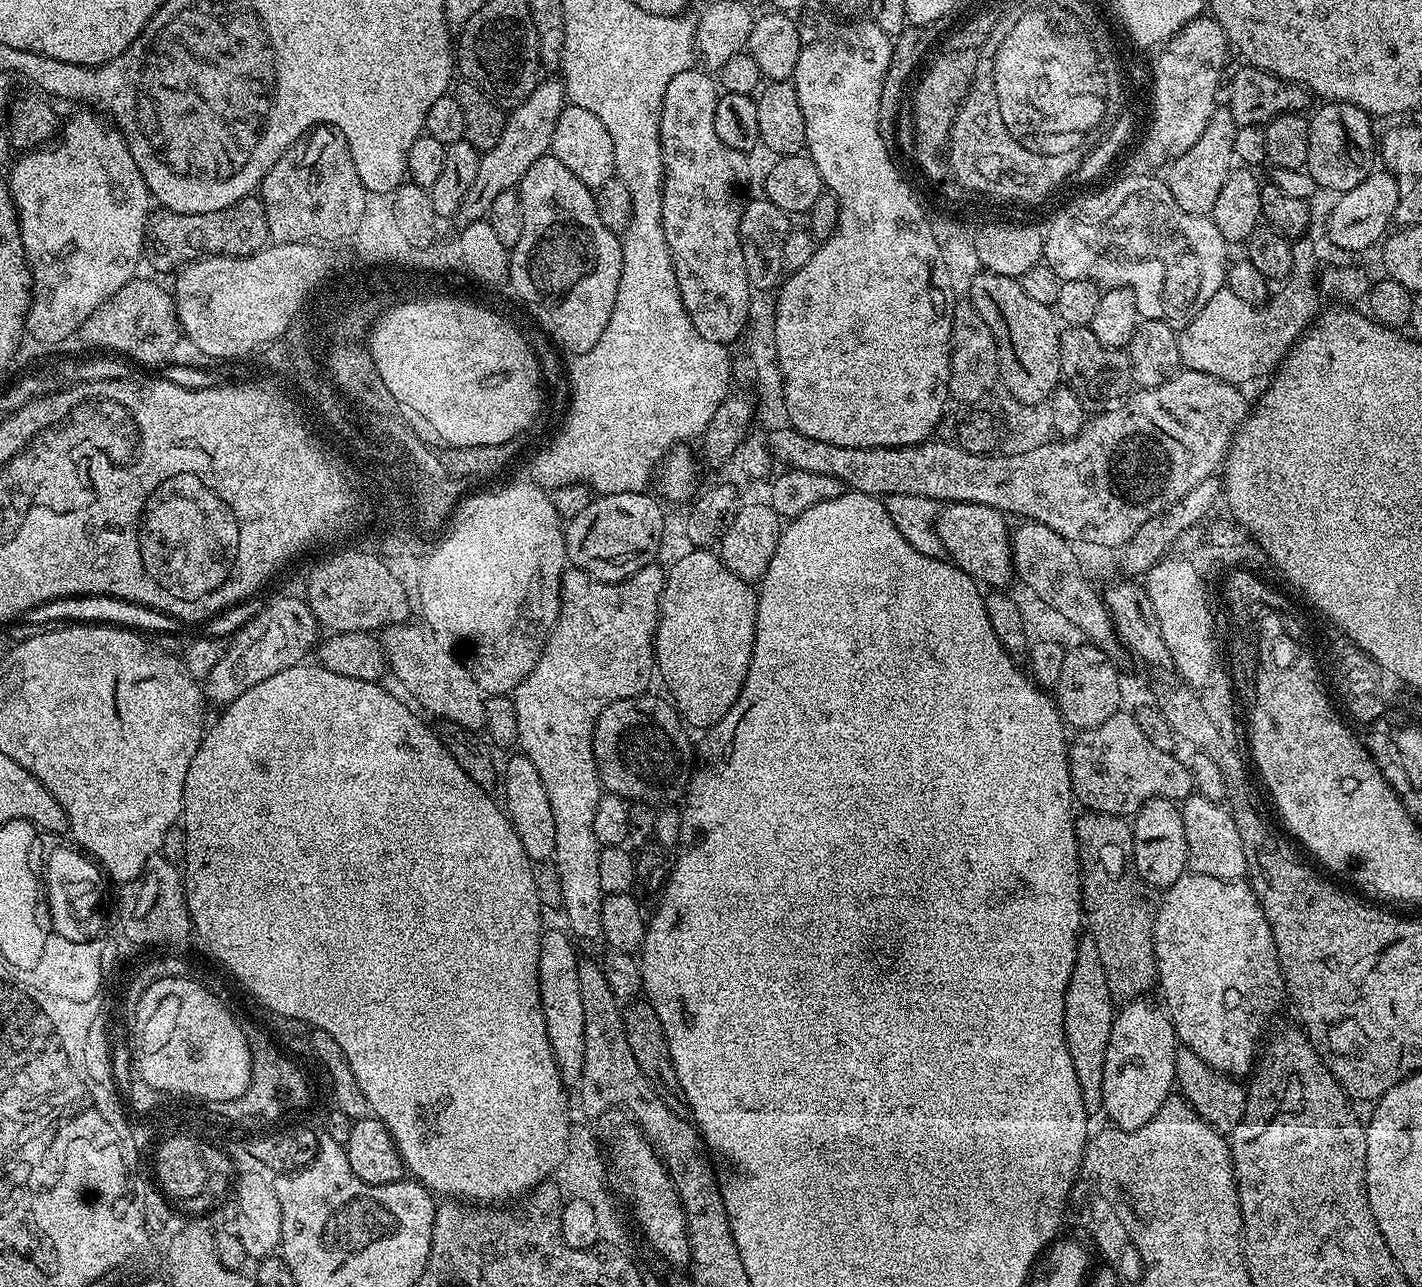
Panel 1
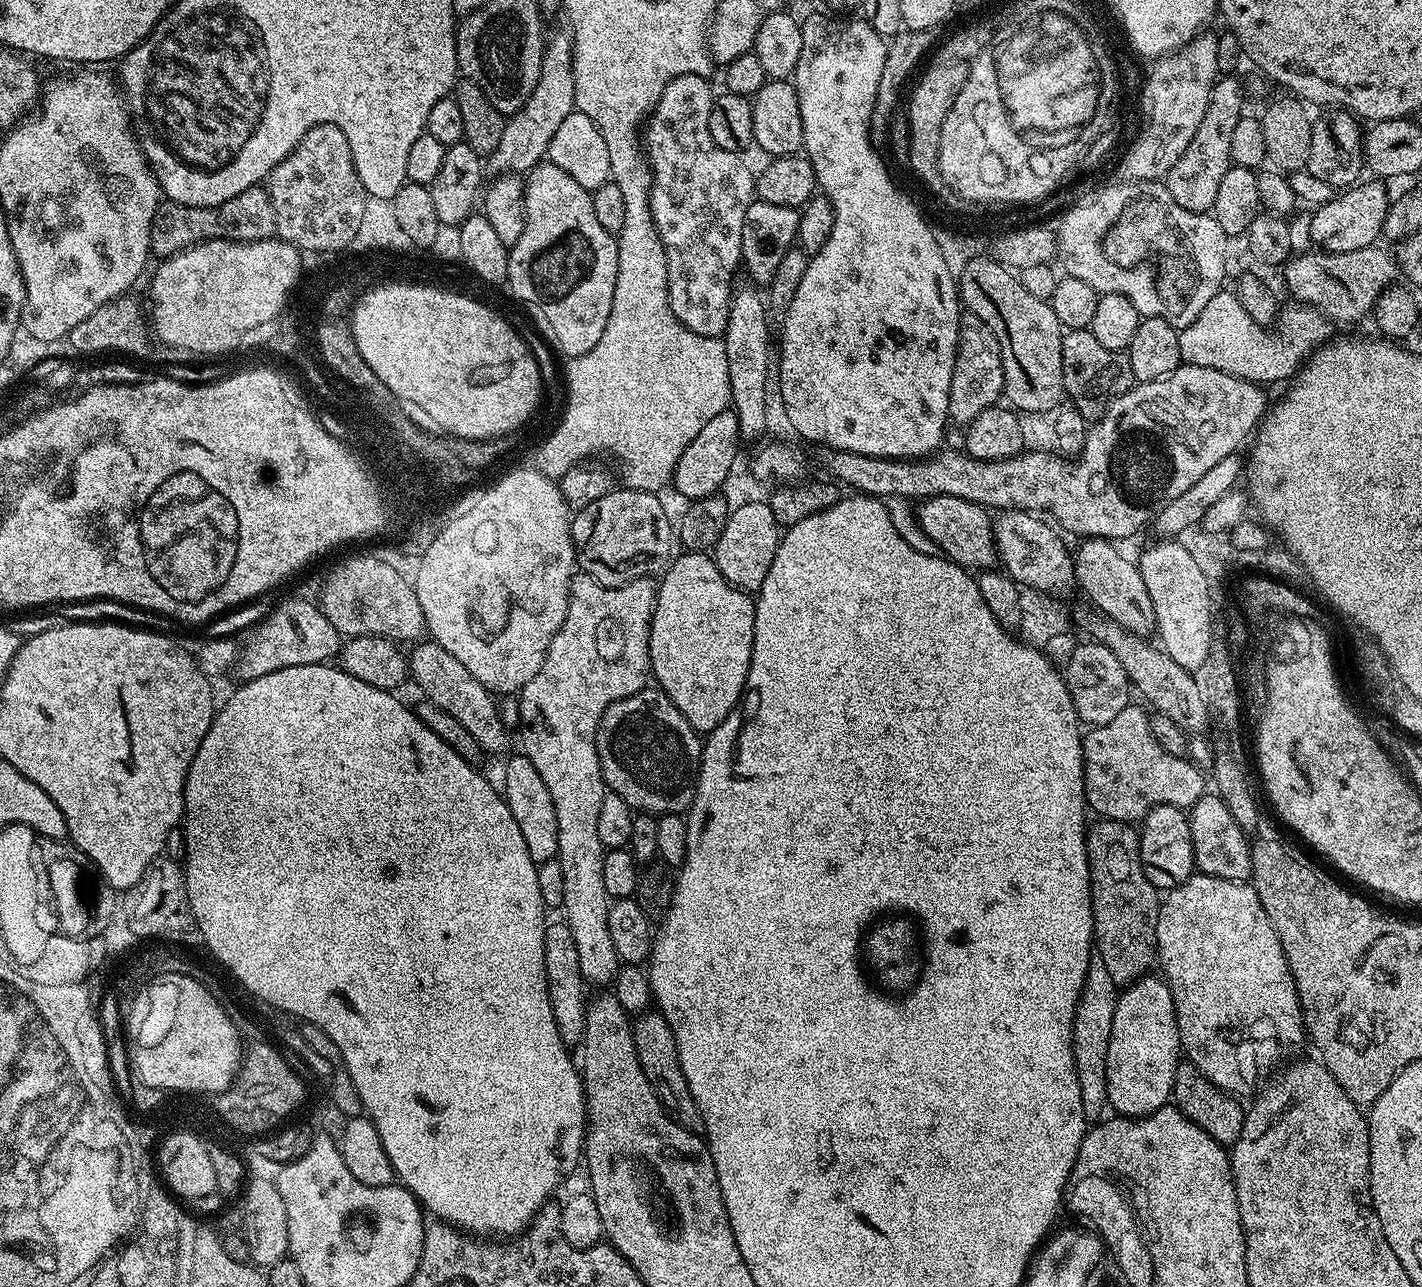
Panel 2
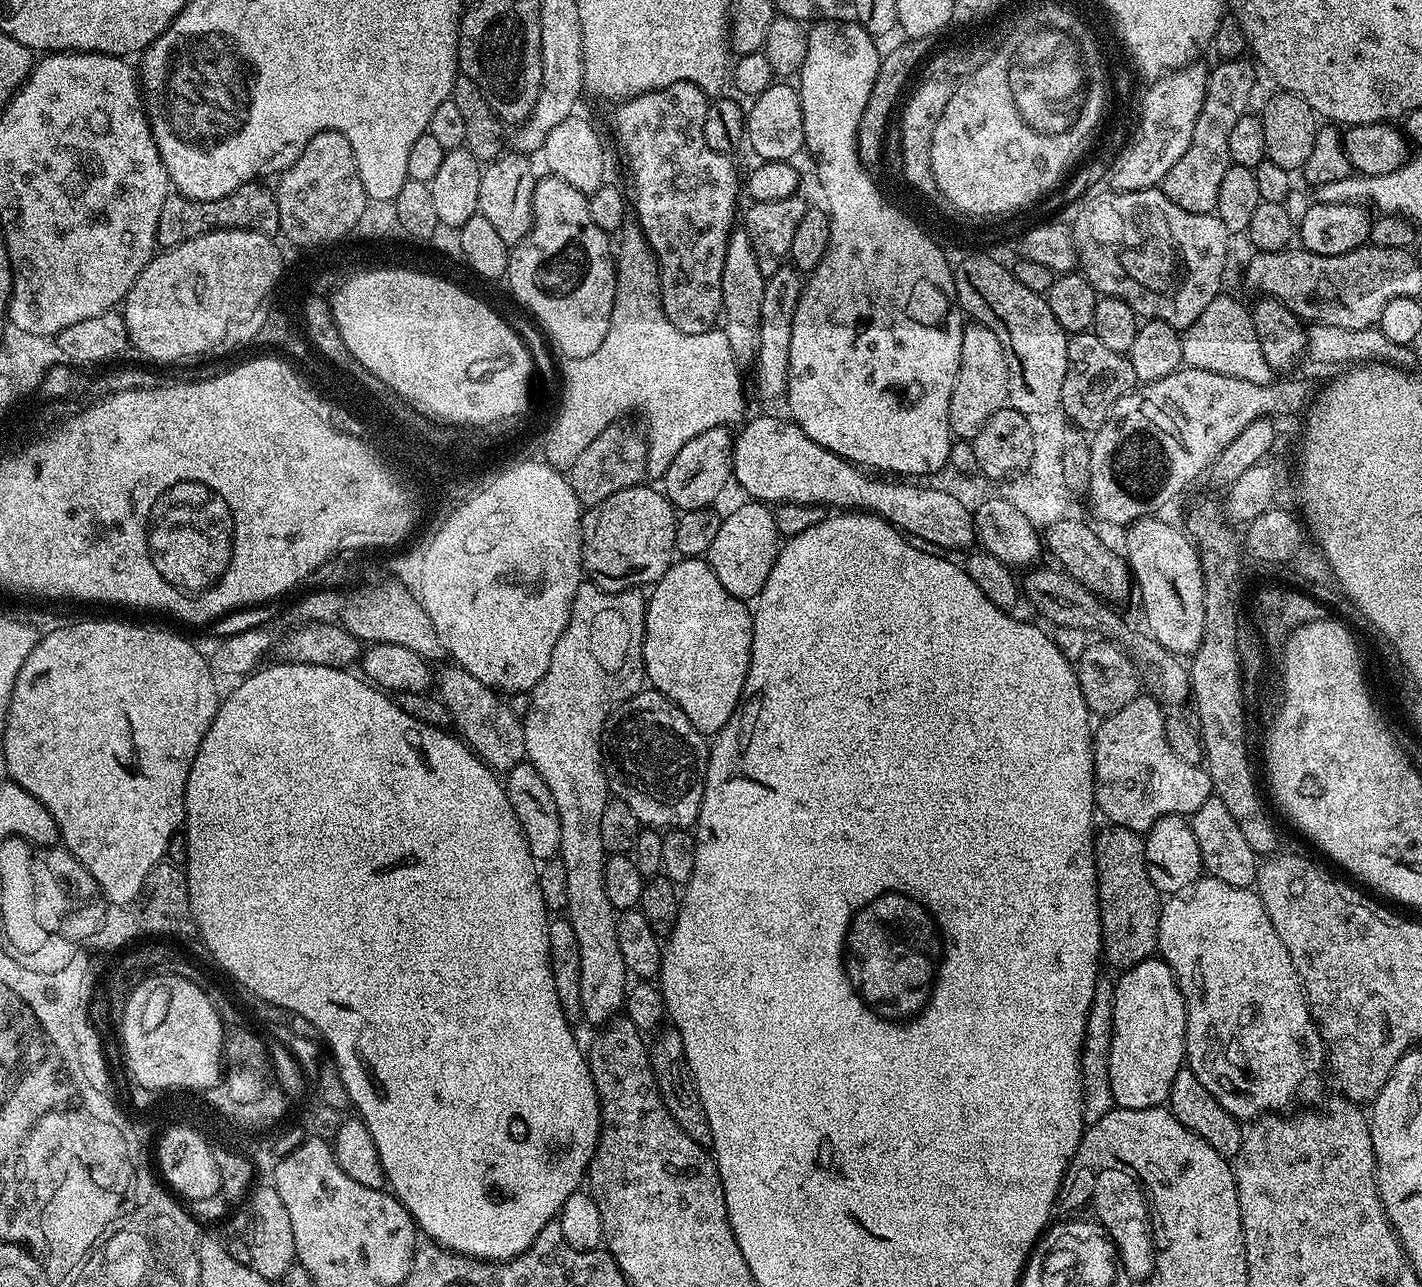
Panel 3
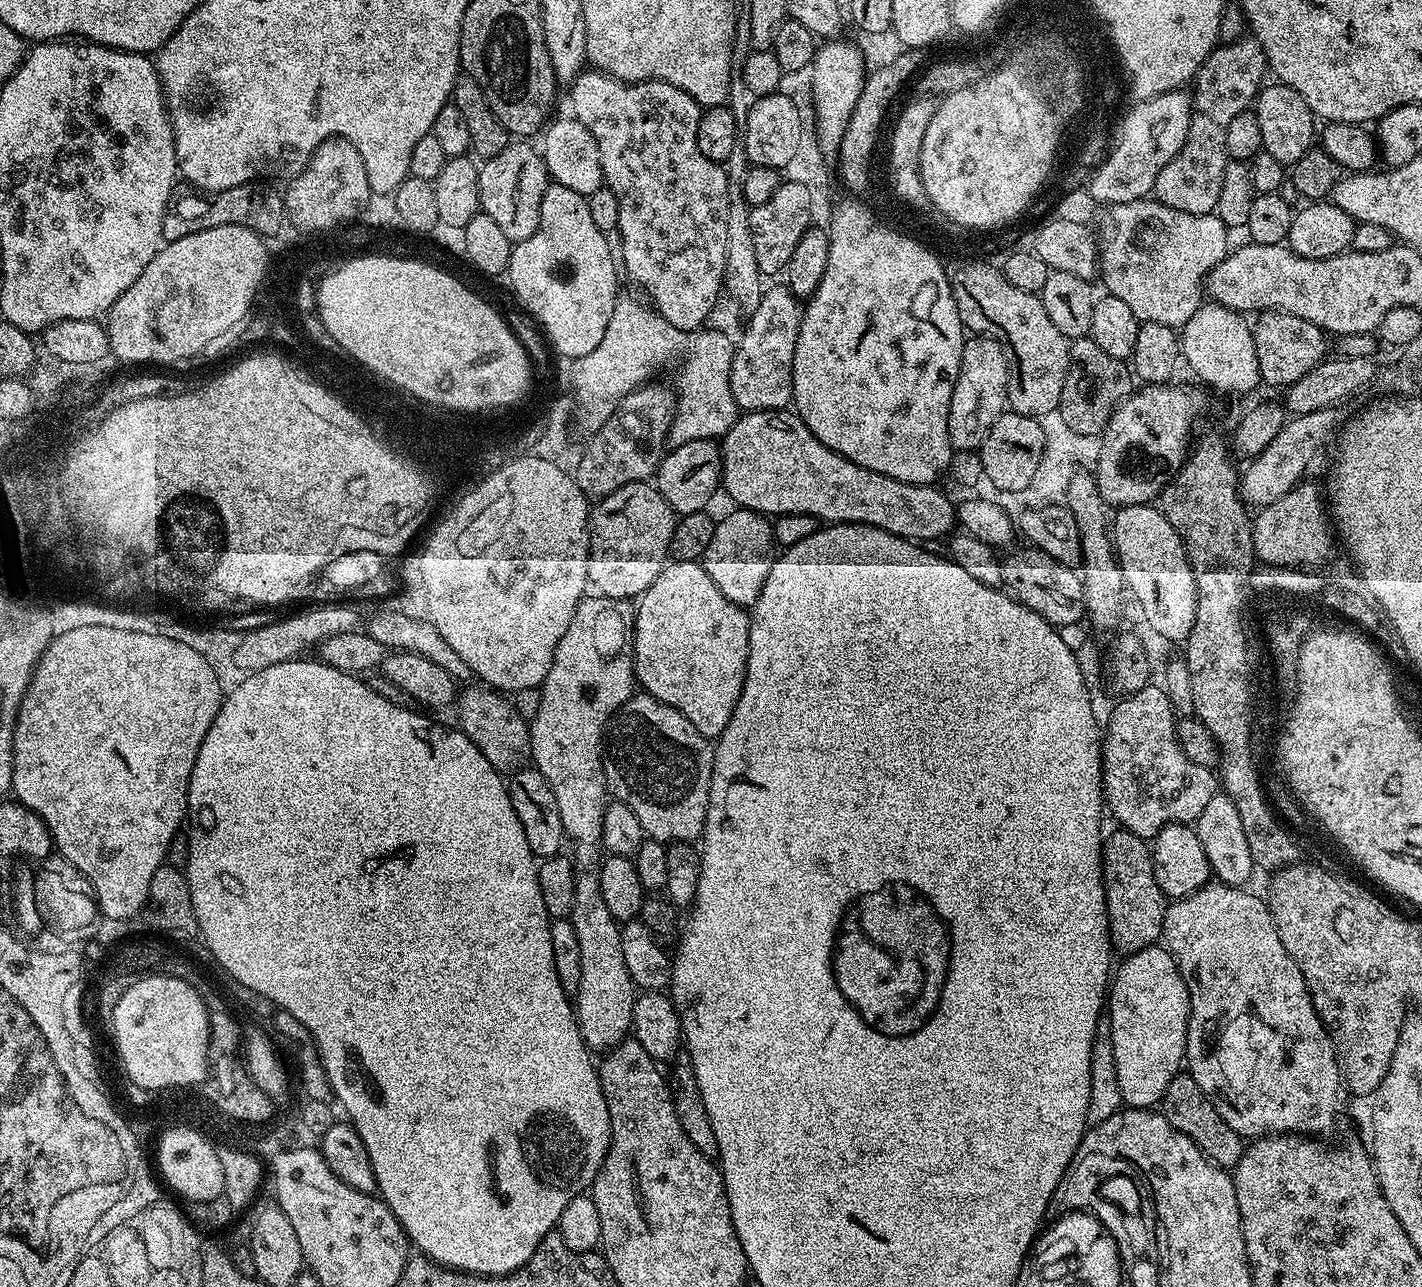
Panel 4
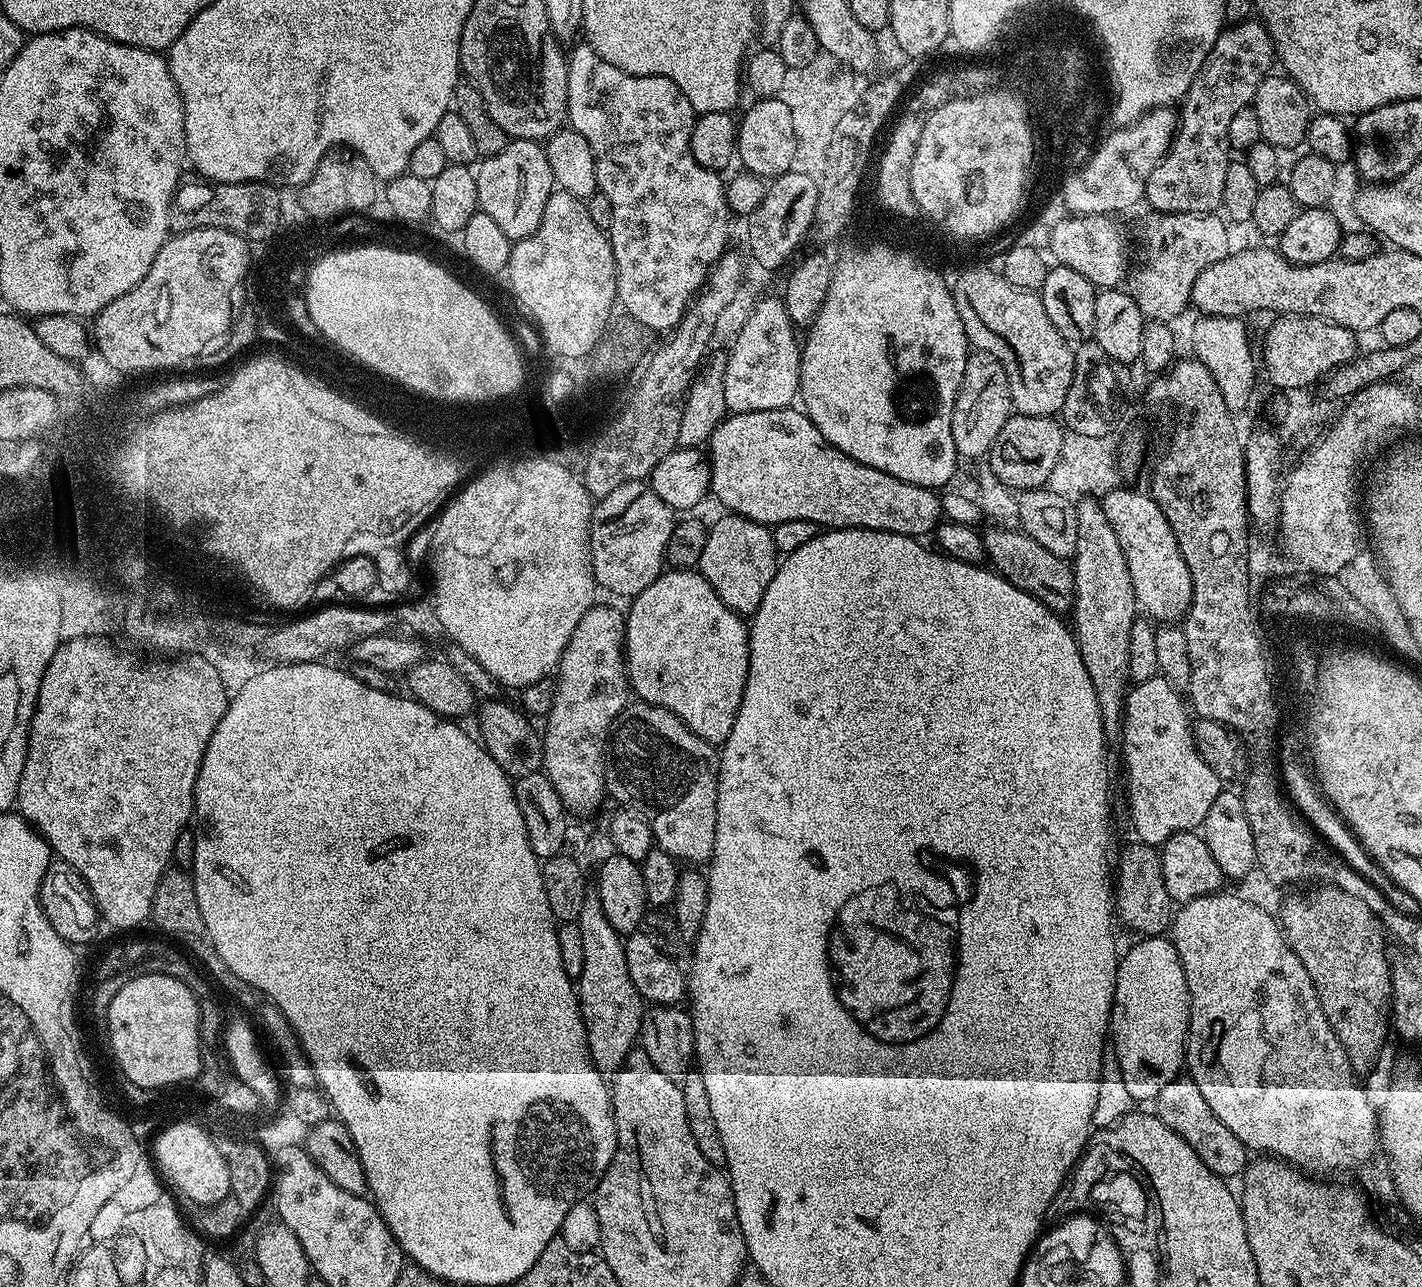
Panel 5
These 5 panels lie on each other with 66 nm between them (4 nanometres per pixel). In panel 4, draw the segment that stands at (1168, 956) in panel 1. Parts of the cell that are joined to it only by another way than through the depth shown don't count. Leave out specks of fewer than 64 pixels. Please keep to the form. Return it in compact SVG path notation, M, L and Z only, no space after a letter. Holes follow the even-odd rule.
M1209 882L1194 894L1176 898L1164 909L1163 943L1176 958L1180 968L1180 976L1186 982L1186 990L1190 998L1190 1014L1188 1015L1188 1050L1186 1068L1198 1082L1198 1086L1208 1096L1208 1101L1218 1110L1218 1114L1239 1136L1245 1138L1263 1138L1273 1134L1287 1134L1292 1128L1325 1128L1331 1124L1332 1112L1337 1103L1336 1066L1333 1064L1336 1048L1324 1028L1324 1023L1312 1005L1306 982L1302 978L1302 970L1286 954L1286 946L1282 946L1282 938L1278 938L1278 930L1274 926L1274 918L1270 914L1267 903L1260 900L1244 886L1233 886L1219 882Z

